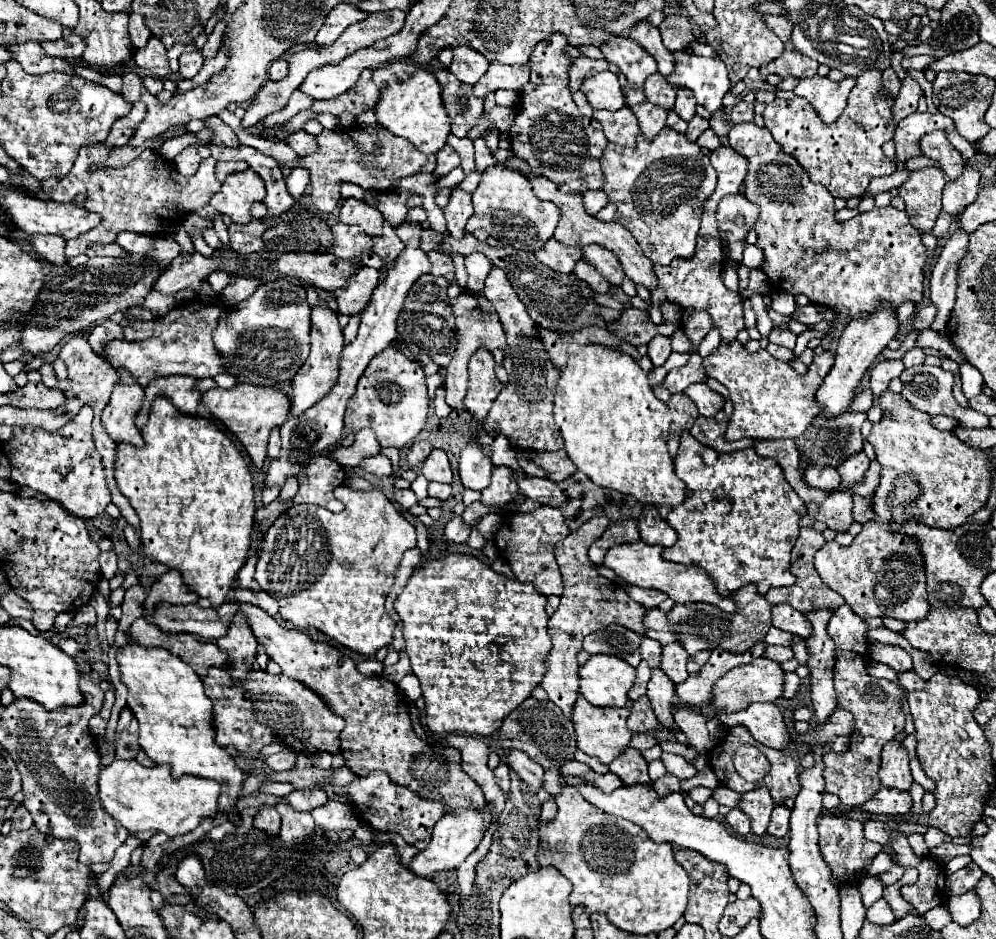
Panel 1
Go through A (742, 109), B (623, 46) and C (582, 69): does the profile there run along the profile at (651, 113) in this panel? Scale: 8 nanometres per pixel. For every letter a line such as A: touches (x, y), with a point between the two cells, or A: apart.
A: apart
B: touches (638, 103)
C: apart

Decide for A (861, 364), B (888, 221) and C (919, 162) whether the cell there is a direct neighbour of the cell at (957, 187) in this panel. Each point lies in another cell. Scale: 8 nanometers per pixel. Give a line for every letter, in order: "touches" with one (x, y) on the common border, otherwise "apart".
A: apart
B: apart
C: apart

